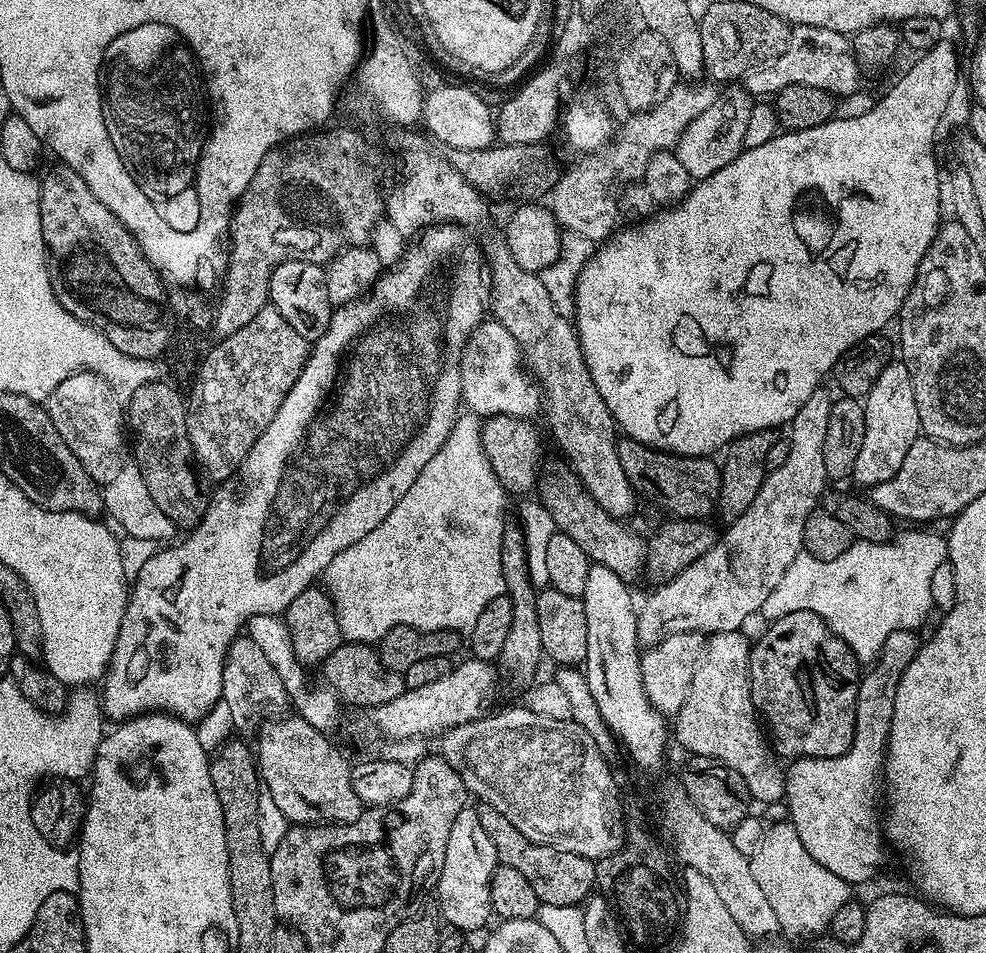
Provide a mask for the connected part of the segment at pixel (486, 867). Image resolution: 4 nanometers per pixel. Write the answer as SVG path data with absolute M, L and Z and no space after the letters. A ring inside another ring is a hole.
M465 806L450 826L444 861L435 881L436 896L440 899L438 912L445 925L453 924L453 929L469 934L468 932L482 927L487 922L488 916L493 915L490 882L497 866L494 842L490 842L486 830L482 830L482 822L478 822L476 808Z

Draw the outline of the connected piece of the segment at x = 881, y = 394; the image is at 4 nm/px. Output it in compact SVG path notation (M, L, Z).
M889 362L882 374L878 374L878 382L874 382L862 403L866 418L866 438L862 438L862 450L858 450L858 462L854 462L851 479L857 480L865 490L871 490L898 474L910 446L922 436L910 370L906 370L902 362Z

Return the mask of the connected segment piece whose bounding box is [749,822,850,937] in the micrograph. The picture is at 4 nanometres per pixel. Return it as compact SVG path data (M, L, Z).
M790 822L776 824L761 838L758 852L751 853L751 874L758 881L762 894L778 914L781 933L788 936L816 936L831 925L834 914L849 903L850 885L838 874L830 874L826 866L818 866L802 846L798 830Z

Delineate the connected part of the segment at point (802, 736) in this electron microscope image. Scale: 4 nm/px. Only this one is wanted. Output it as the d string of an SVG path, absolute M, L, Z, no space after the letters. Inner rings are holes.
M791 612L767 627L760 641L752 644L748 677L752 704L773 749L784 758L834 758L846 754L858 731L862 672L856 656L813 612Z

